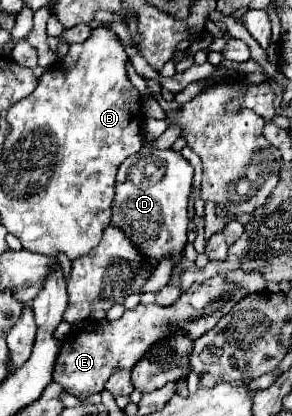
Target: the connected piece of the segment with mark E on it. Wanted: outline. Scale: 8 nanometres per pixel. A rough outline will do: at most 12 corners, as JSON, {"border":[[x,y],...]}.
{"border":[[229,271],[177,303],[137,305],[61,343],[53,381],[77,399],[177,331],[199,339],[259,273]]}

